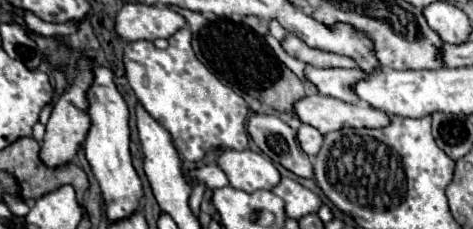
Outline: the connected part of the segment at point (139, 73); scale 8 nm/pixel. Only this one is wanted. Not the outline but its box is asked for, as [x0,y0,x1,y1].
[124,27,248,163]

